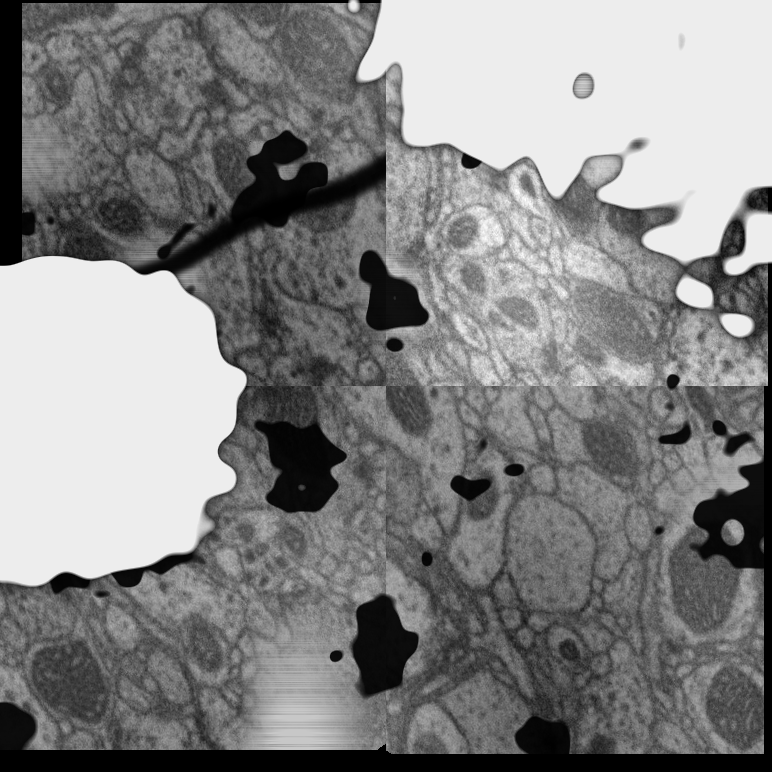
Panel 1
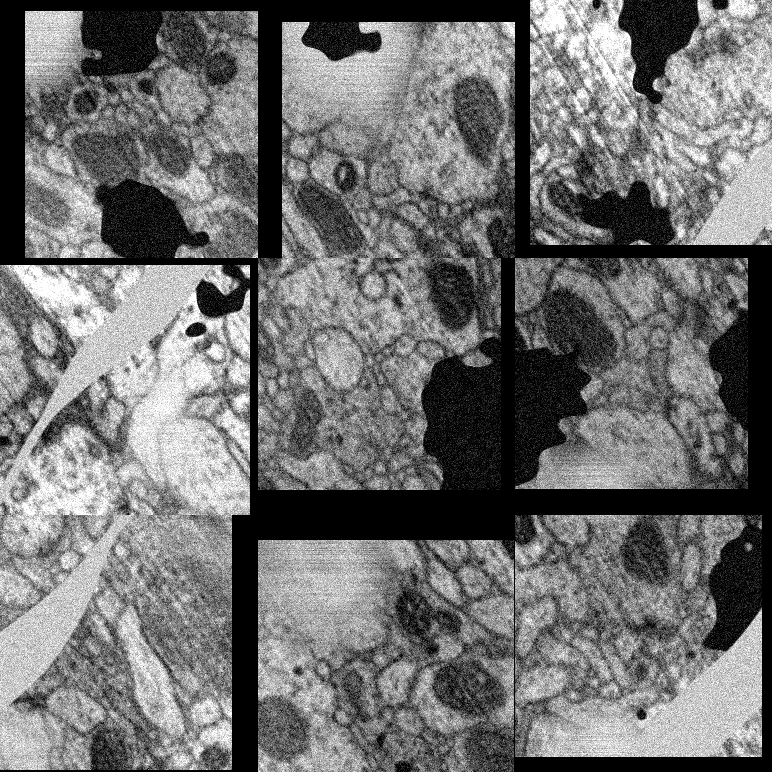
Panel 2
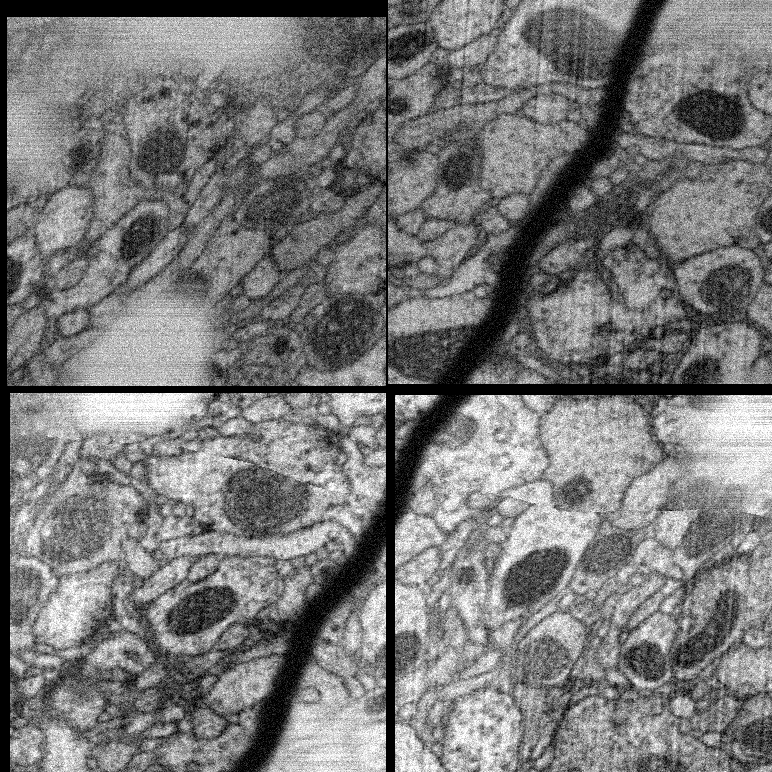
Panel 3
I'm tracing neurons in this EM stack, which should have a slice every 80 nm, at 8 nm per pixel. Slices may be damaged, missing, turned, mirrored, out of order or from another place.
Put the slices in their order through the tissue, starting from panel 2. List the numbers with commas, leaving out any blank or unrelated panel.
2, 1, 3

